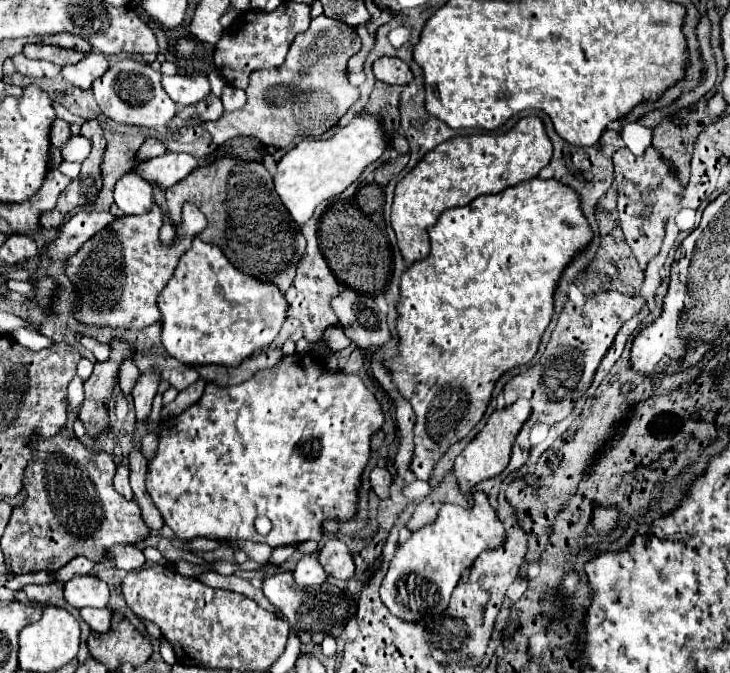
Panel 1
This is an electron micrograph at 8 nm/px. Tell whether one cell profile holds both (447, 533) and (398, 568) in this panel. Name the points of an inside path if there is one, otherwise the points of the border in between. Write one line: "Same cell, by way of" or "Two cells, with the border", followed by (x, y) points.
Same cell, by way of (421, 554)

